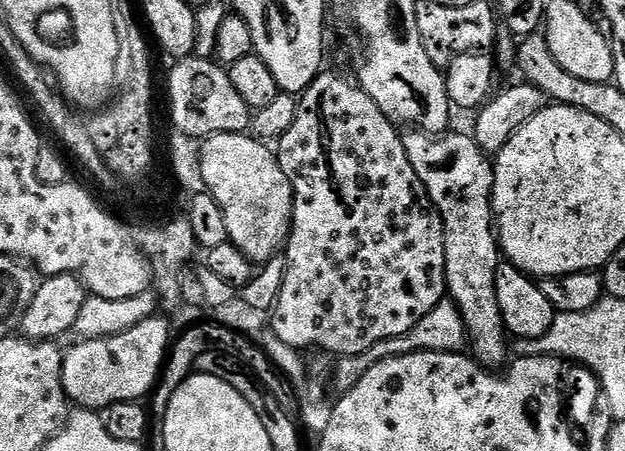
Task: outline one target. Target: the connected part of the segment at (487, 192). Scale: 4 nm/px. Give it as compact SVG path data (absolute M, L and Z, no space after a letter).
M411 129L403 135L403 144L405 153L409 153L413 173L421 177L427 196L443 222L447 295L457 305L463 318L470 354L482 367L499 369L509 359L509 332L503 324L501 305L497 305L497 269L501 262L501 248L491 210L495 165L488 152L482 151L470 134L451 134L427 135Z

